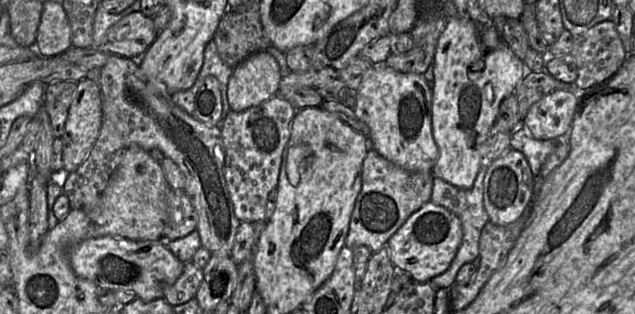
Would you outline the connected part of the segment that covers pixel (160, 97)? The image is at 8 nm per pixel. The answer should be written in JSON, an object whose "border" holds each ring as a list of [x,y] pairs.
{"border":[[[110,54],[107,60],[107,63],[102,66],[98,73],[94,73],[94,78],[97,81],[101,94],[102,101],[102,113],[103,120],[109,120],[120,137],[126,143],[126,146],[138,145],[141,148],[144,148],[148,151],[152,149],[159,149],[165,157],[172,159],[177,166],[180,168],[184,179],[185,187],[184,191],[189,197],[198,217],[196,230],[199,233],[201,246],[212,252],[226,252],[231,254],[231,250],[234,245],[235,236],[241,221],[235,216],[233,203],[227,188],[226,180],[224,178],[224,164],[225,164],[225,153],[224,153],[224,144],[222,140],[222,134],[220,126],[208,126],[203,122],[197,120],[192,115],[189,115],[187,112],[182,110],[180,107],[175,105],[171,99],[171,94],[167,91],[165,85],[155,79],[146,79],[139,69],[138,60],[121,57],[118,55]]]}

